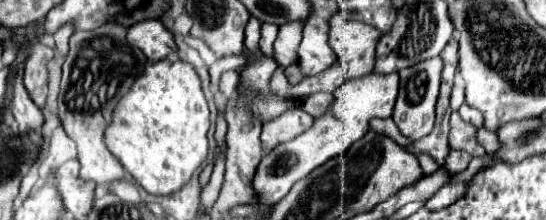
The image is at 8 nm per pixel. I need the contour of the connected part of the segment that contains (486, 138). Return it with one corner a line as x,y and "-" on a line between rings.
480,128
476,138
478,138
478,144
482,144
486,152
492,152
492,150
496,150
496,148
498,148
498,144
496,144
496,142
498,142
498,138
496,138
496,134
494,134
494,132
488,132
486,128

